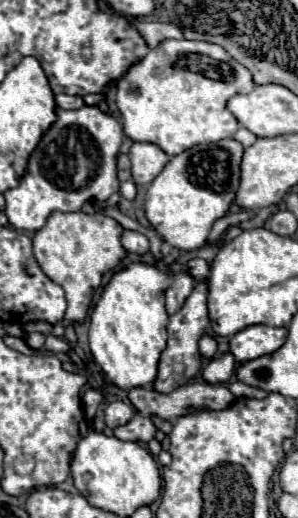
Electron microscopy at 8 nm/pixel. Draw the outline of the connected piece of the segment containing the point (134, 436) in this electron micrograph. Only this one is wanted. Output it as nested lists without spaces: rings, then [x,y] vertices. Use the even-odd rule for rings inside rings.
[[[138,413],[126,425],[120,425],[118,429],[112,429],[112,433],[118,439],[122,439],[122,441],[142,441],[142,443],[148,443],[154,437],[156,427],[150,421],[150,417],[142,417]]]

